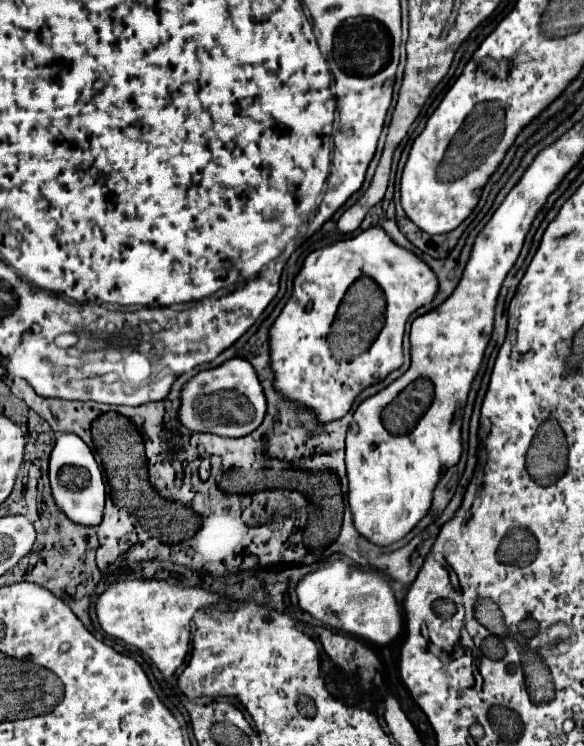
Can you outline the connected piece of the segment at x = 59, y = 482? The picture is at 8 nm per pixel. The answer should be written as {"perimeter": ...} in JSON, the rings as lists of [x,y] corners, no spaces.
{"perimeter":[[[57,434],[57,442],[49,460],[49,480],[57,506],[73,522],[85,526],[97,526],[101,522],[105,504],[103,472],[95,462],[95,456],[89,450],[89,446],[77,434]]]}

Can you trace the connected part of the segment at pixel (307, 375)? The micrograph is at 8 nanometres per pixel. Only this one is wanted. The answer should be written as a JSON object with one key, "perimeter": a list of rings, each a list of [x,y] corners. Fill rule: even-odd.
{"perimeter":[[[369,228],[357,236],[315,250],[305,258],[303,268],[293,284],[295,290],[269,332],[271,368],[275,372],[277,384],[275,388],[283,396],[297,402],[307,396],[307,388],[311,388],[311,364],[315,364],[315,356],[323,352],[323,344],[327,344],[327,332],[341,298],[344,298],[349,286],[361,278],[361,274],[369,276],[373,282],[377,282],[379,288],[383,288],[387,302],[385,326],[365,354],[369,384],[385,378],[389,372],[397,370],[403,364],[401,342],[405,322],[423,302],[429,304],[433,300],[437,292],[437,276],[413,252],[397,246],[383,228]]]}

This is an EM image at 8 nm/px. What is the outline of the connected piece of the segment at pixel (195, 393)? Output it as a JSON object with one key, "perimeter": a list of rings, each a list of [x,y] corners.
{"perimeter":[[[231,358],[217,368],[203,370],[191,378],[181,392],[179,420],[193,432],[211,432],[217,436],[247,436],[263,422],[267,400],[251,364],[243,358]]]}

